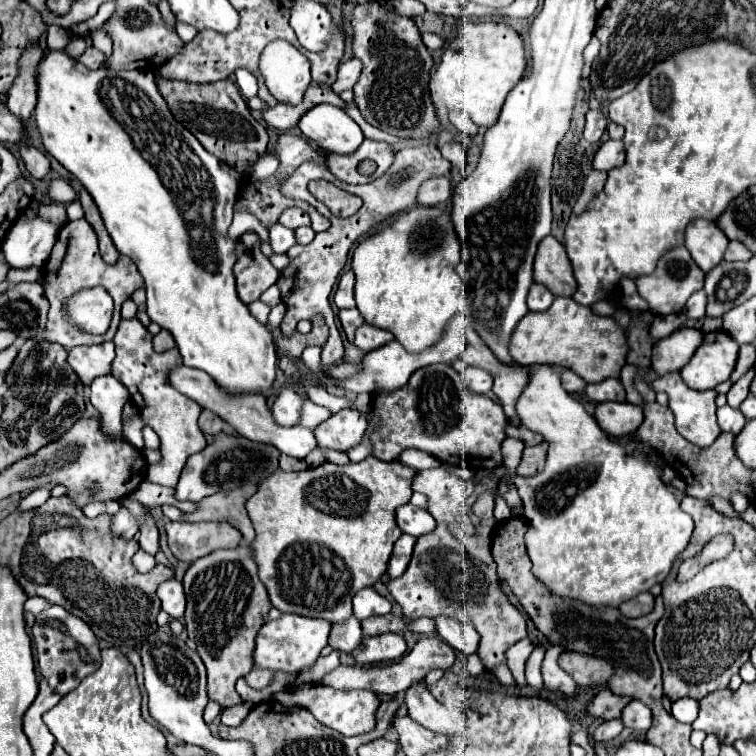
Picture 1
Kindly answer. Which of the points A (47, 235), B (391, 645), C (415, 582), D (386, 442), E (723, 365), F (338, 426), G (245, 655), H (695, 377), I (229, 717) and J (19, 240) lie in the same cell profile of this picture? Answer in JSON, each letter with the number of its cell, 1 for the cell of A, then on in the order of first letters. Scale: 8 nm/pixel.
{"A":1,"B":2,"C":3,"D":4,"E":5,"F":6,"G":7,"H":5,"I":8,"J":1}

